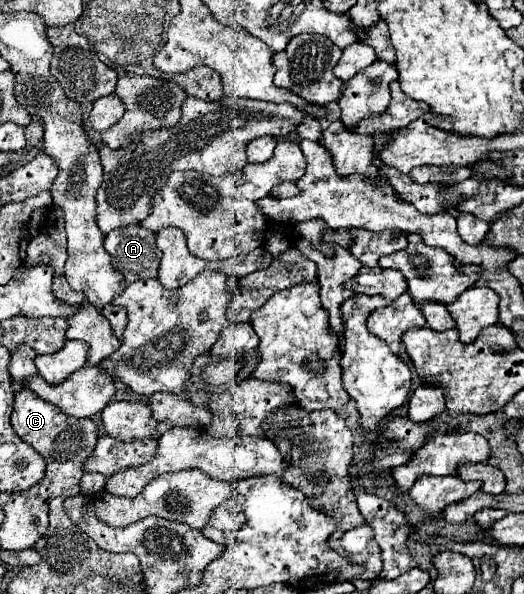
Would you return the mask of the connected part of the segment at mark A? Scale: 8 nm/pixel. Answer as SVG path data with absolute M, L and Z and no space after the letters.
M139 223L109 231L105 251L113 257L113 267L121 271L129 283L151 279L159 273L161 251L155 245L155 233Z

